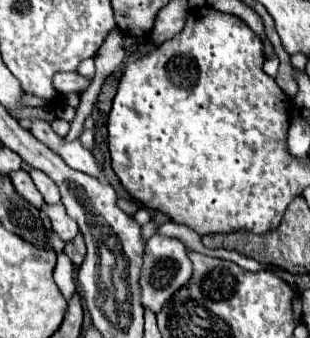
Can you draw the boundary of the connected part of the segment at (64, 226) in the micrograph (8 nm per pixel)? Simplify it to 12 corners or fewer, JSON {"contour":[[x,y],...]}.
{"contour":[[63,204],[43,206],[53,230],[65,242],[79,234],[79,226],[67,216]]}

